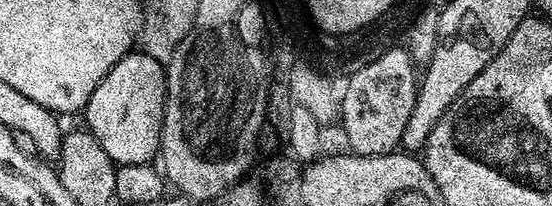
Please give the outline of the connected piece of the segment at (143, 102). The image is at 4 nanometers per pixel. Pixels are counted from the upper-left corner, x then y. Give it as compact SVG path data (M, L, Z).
M129 52L94 88L94 96L82 111L83 117L88 117L86 129L106 148L113 162L121 166L151 163L160 153L165 93L165 67L149 54Z

